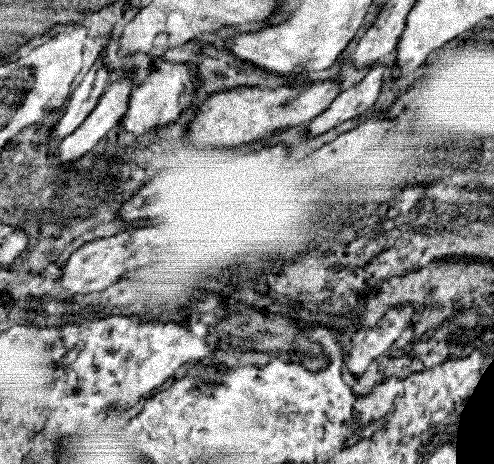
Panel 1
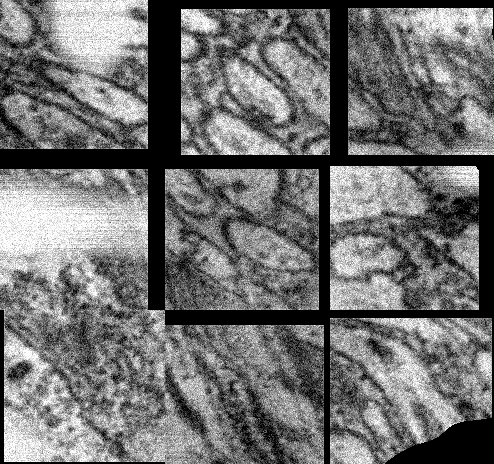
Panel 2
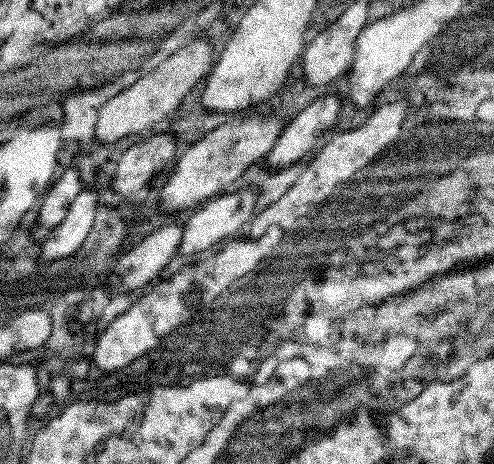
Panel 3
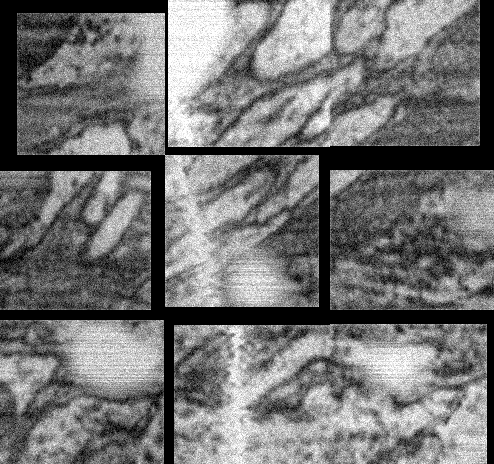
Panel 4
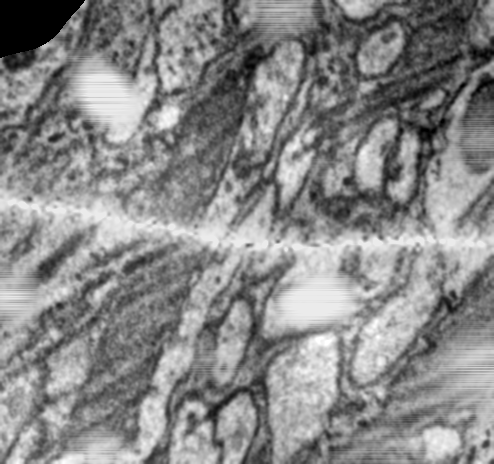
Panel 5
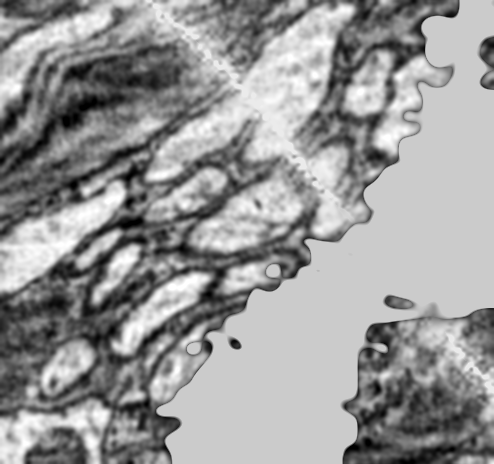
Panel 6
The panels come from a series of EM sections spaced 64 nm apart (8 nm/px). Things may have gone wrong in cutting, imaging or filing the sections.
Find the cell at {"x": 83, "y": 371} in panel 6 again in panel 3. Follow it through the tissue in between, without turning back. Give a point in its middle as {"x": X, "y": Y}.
{"x": 30, "y": 331}

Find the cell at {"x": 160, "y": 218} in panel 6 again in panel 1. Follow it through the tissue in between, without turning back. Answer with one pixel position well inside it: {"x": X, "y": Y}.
{"x": 162, "y": 96}

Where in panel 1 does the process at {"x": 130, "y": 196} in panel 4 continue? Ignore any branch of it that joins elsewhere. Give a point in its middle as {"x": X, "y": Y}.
{"x": 115, "y": 104}

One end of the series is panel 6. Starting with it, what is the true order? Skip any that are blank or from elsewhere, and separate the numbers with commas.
6, 2, 5, 3, 4, 1

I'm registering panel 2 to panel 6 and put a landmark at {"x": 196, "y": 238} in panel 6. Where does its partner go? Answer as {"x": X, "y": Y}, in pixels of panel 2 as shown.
{"x": 198, "y": 103}

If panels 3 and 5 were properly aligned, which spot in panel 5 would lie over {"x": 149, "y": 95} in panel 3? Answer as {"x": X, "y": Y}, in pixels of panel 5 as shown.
{"x": 396, "y": 337}

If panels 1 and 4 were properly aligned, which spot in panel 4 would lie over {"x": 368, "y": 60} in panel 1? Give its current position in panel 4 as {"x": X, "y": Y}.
{"x": 359, "y": 37}

